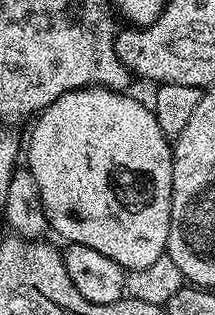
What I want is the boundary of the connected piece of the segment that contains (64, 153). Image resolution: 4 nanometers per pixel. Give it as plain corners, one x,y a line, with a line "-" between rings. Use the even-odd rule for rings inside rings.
82,87
76,91
65,93
61,97
57,97
57,101
53,101
46,109
39,112
35,123
31,127
31,140
26,140
25,143
25,167
33,173
33,178
37,180
37,189
41,189
41,205
47,214
47,226
52,232
56,231
57,234
63,238
67,243
76,243
77,245
89,245
89,249
97,249
97,253
105,253
105,257
110,257
111,260
117,261
117,265
121,265
124,272
131,272
135,270
145,269
153,261
157,261
167,250
167,238
169,237
169,221
171,220
171,186
173,185
173,165
171,164
171,153
173,150
172,144
165,137
165,133
161,133
161,125
157,125
157,117
154,110
150,106
147,107
139,99
134,99
131,93
124,93
122,91
110,91
108,87

